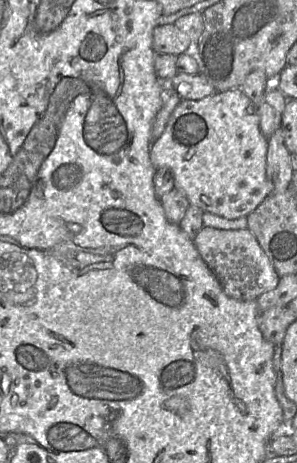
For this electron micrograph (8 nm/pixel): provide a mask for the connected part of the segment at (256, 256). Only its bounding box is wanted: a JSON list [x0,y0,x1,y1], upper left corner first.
[193,226,278,301]

